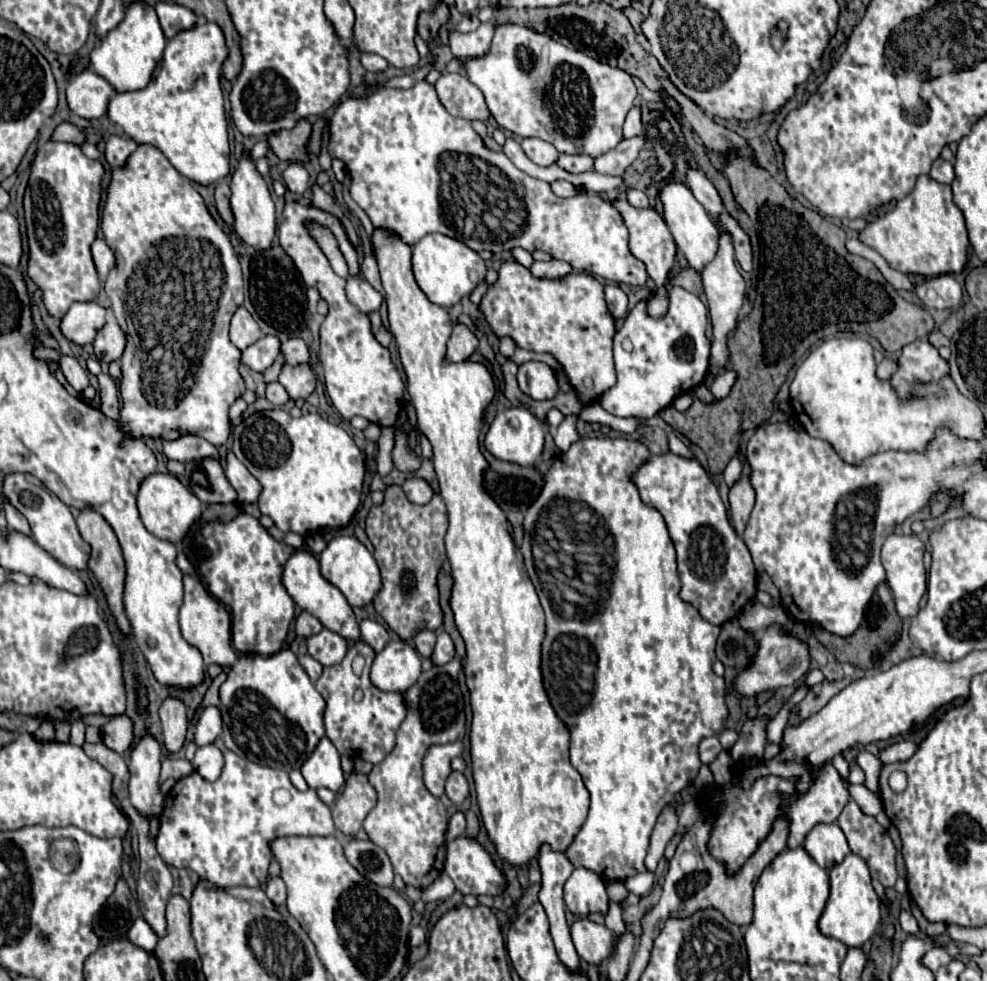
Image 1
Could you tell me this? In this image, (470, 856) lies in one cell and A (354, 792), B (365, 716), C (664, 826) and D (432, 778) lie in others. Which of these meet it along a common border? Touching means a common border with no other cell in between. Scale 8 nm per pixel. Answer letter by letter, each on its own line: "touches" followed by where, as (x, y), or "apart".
A: apart
B: apart
C: apart
D: apart

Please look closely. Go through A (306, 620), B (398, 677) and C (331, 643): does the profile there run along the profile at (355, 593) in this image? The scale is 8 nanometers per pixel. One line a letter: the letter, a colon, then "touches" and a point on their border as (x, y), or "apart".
A: apart
B: apart
C: apart

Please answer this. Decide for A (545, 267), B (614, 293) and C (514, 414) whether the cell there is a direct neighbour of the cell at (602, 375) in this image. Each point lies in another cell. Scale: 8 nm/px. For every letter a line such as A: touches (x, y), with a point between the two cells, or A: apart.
A: touches (547, 277)
B: touches (607, 303)
C: apart

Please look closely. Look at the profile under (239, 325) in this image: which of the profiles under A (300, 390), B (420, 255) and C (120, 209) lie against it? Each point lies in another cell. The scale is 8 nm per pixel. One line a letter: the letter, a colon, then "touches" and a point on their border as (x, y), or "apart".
A: apart
B: apart
C: touches (228, 331)

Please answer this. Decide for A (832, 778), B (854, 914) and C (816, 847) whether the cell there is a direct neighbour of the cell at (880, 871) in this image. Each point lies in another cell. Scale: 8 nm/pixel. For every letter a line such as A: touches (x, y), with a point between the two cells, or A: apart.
A: touches (842, 810)
B: touches (865, 862)
C: touches (845, 835)

